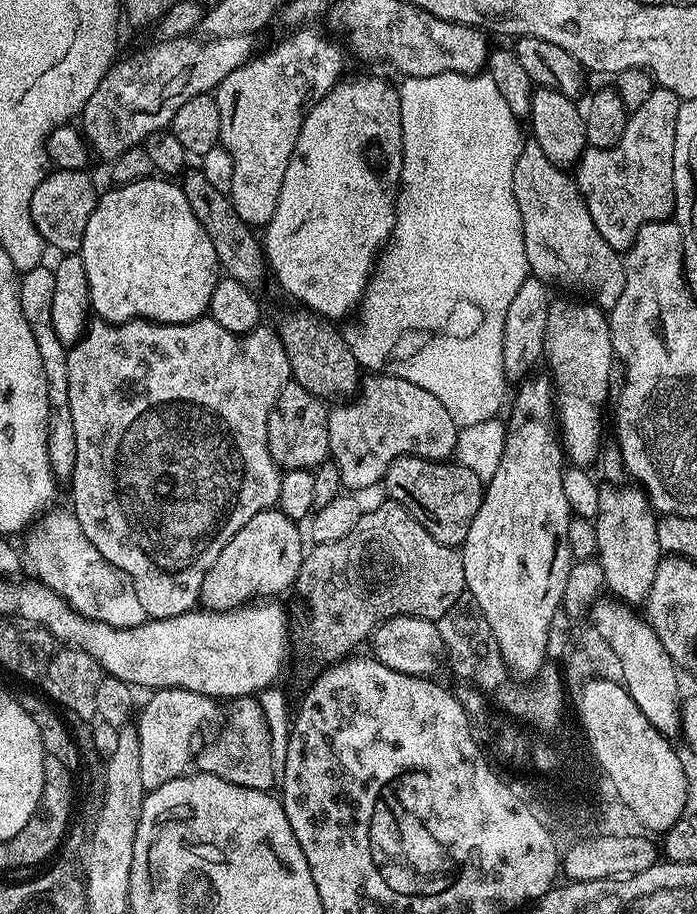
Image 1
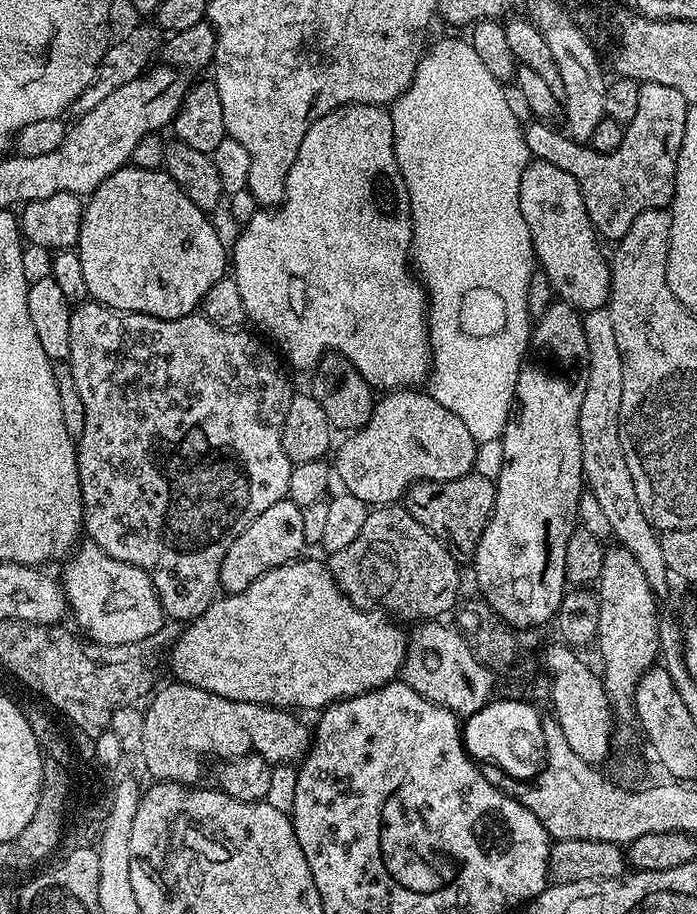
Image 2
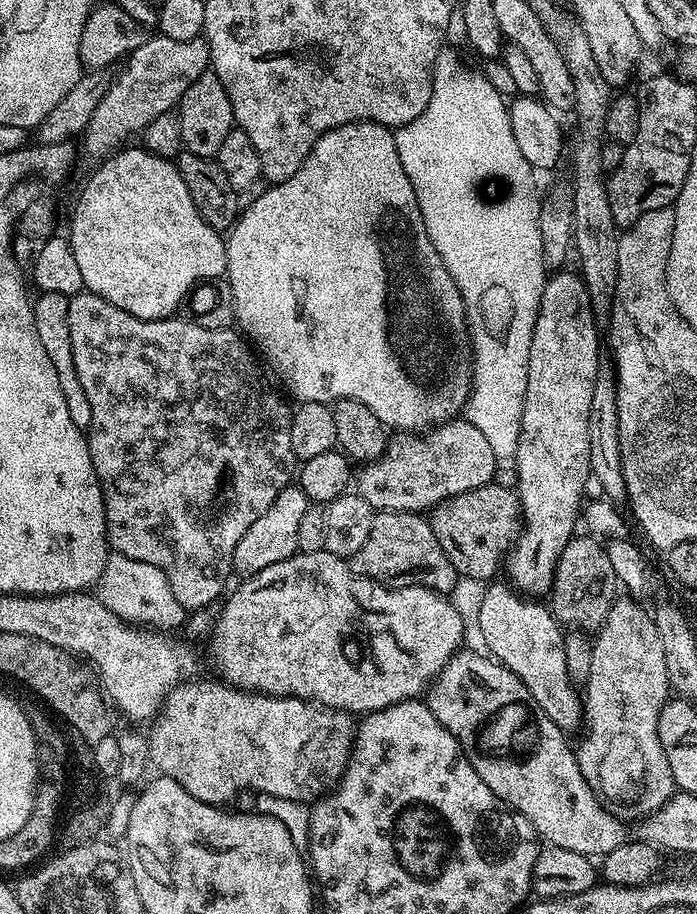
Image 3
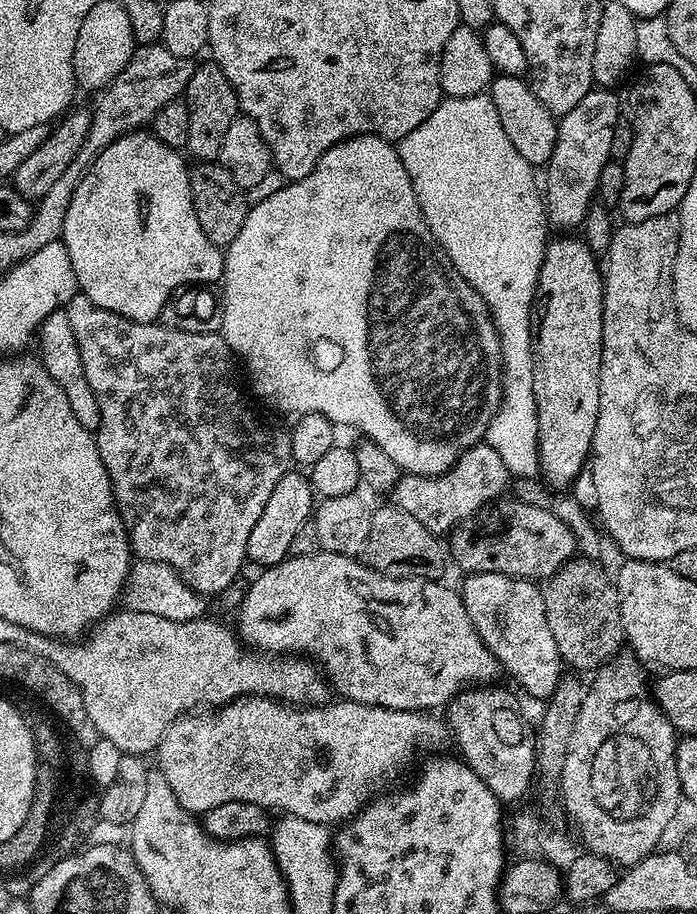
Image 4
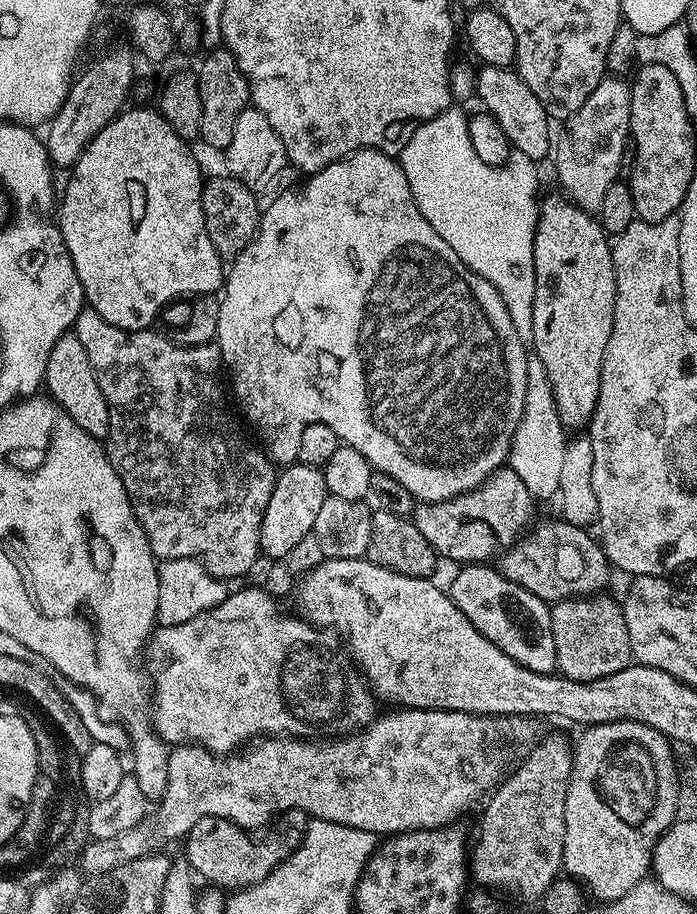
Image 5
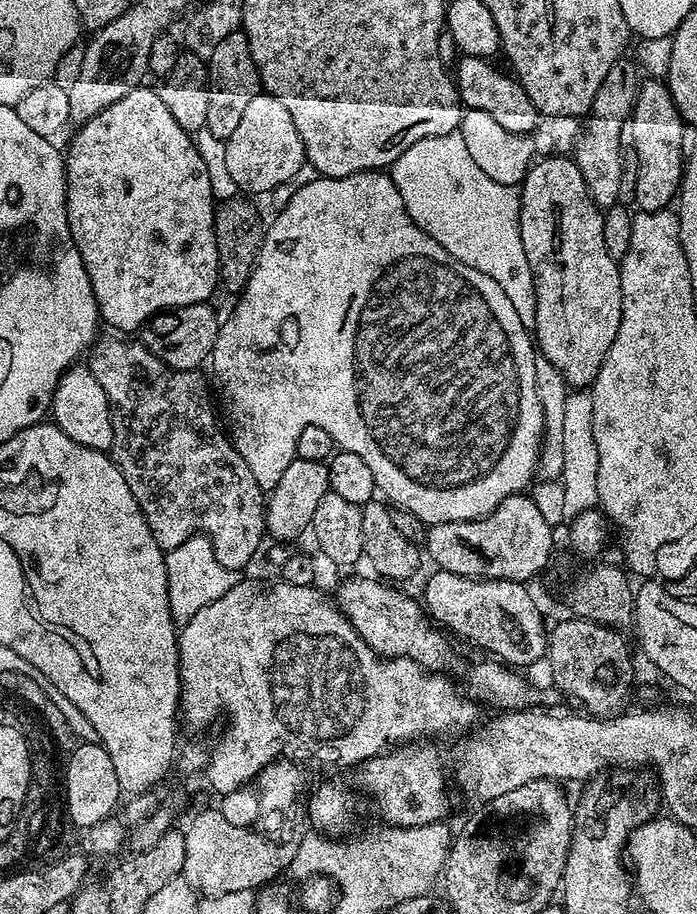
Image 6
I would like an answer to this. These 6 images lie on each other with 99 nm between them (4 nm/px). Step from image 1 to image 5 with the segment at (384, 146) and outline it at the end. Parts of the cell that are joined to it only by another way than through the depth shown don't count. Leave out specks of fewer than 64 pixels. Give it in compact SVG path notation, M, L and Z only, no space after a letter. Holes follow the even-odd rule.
M363 148L330 166L326 166L321 172L311 173L305 180L299 186L286 190L261 215L260 227L256 230L256 239L231 261L232 268L230 264L222 285L224 296L219 297L218 330L214 343L220 350L220 358L227 375L229 372L236 379L236 400L244 407L245 418L250 423L260 427L260 436L264 439L263 451L267 452L277 465L287 466L298 457L298 442L302 440L302 430L306 430L306 426L311 424L325 424L330 426L330 430L334 430L334 434L338 434L340 441L347 447L358 450L358 454L366 457L377 473L384 473L400 482L417 501L433 504L443 500L452 500L464 492L469 492L471 488L477 488L491 472L501 467L506 454L511 450L512 436L516 433L518 422L524 417L524 407L528 405L528 358L530 352L526 347L526 341L518 334L518 330L514 330L514 322L510 318L510 310L506 310L506 302L502 302L498 290L494 290L494 286L490 286L490 282L486 282L486 278L482 278L469 270L462 262L462 258L458 258L458 254L454 254L454 250L450 250L450 246L446 246L446 242L442 242L442 238L438 238L438 230L434 230L434 226L430 226L430 222L426 222L426 218L422 218L422 210L418 210L418 206L414 202L414 194L410 194L410 182L406 182L406 174L396 156L388 156L384 152L379 152L377 148Z

